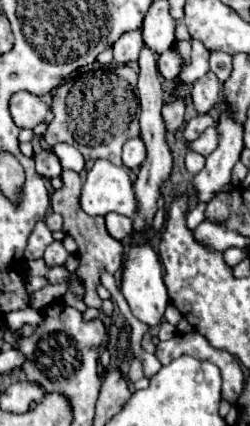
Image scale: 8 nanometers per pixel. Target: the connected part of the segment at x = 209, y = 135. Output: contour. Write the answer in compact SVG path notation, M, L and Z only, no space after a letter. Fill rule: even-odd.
M208 127L196 141L188 143L188 149L208 157L216 149L216 145L218 145L218 131L216 131L216 127Z

